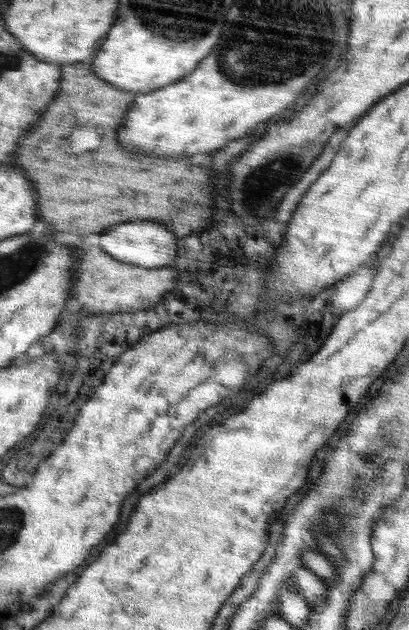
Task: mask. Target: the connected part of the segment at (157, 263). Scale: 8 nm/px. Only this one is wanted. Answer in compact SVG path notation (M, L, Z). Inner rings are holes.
M153 221L122 222L100 233L100 247L112 257L143 268L168 266L176 259L179 238L166 224Z

